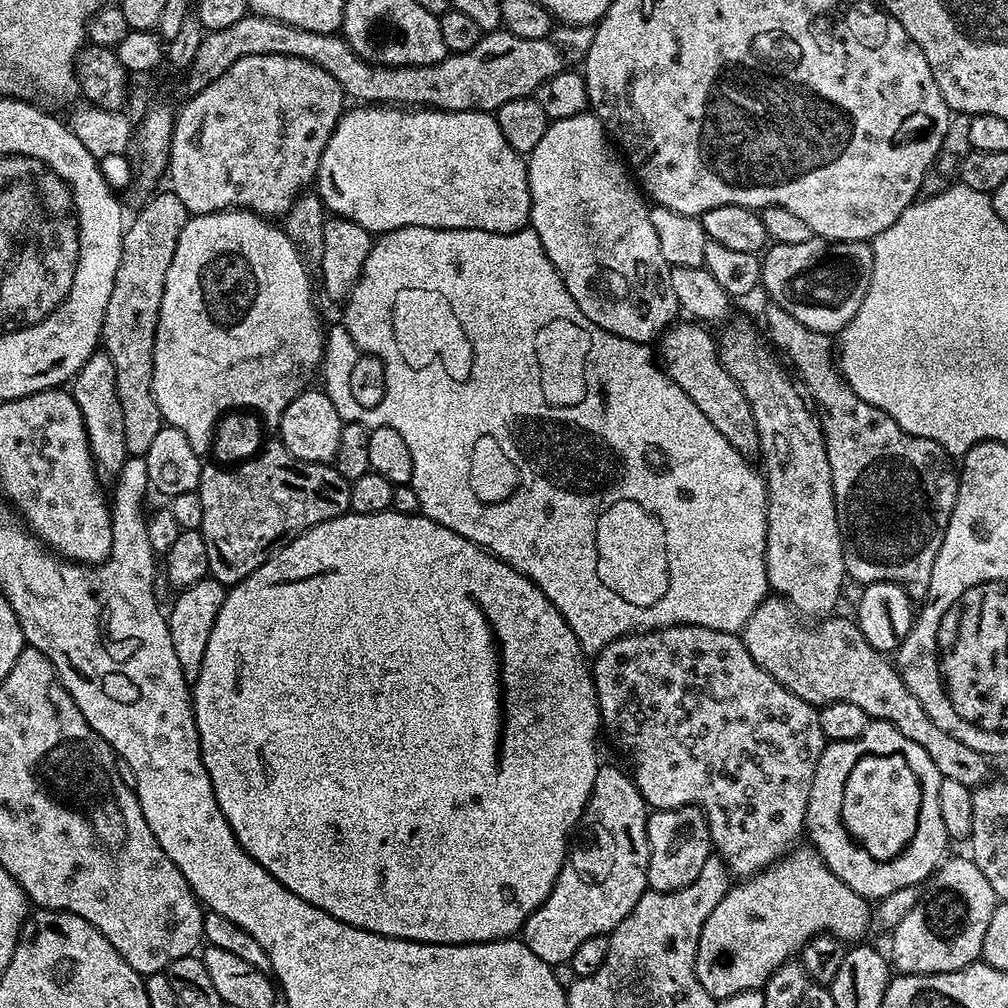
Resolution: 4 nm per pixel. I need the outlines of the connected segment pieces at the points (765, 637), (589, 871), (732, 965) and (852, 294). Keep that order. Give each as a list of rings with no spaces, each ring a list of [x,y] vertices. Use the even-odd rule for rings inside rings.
[[[772,594],[758,605],[742,629],[742,639],[746,650],[750,650],[750,658],[754,658],[754,662],[758,662],[758,666],[762,666],[762,670],[766,670],[766,674],[774,678],[774,682],[778,682],[783,688],[813,706],[833,704],[836,700],[862,706],[862,710],[866,710],[866,714],[872,720],[885,720],[902,734],[906,734],[910,742],[918,742],[918,746],[922,746],[922,750],[930,754],[930,762],[938,766],[943,778],[954,778],[954,782],[962,782],[962,786],[971,789],[979,788],[989,779],[989,757],[983,756],[978,750],[970,750],[966,742],[958,742],[958,738],[950,738],[946,730],[930,722],[930,714],[926,714],[926,710],[922,710],[922,702],[918,702],[918,698],[910,694],[895,663],[885,653],[874,650],[868,645],[856,623],[851,619],[843,620],[842,617],[833,615],[831,618],[821,619],[824,621],[821,622],[820,628],[803,628],[792,614],[794,615],[794,612],[788,600]]]
[[[608,762],[601,763],[568,859],[546,902],[530,914],[522,929],[524,945],[542,962],[553,966],[569,963],[586,938],[608,936],[632,913],[648,888],[649,815],[650,809],[631,775]]]
[[[797,846],[788,855],[761,872],[733,883],[722,902],[714,906],[710,918],[702,926],[696,955],[696,977],[702,982],[702,990],[716,1000],[730,998],[730,994],[742,994],[742,990],[763,989],[764,983],[783,964],[789,963],[804,945],[816,936],[829,932],[845,942],[865,939],[868,927],[874,924],[874,908],[862,894],[850,890],[842,878],[838,878],[826,866],[826,862],[811,846]]]
[[[813,238],[793,244],[773,243],[763,253],[760,279],[773,305],[786,310],[802,326],[825,334],[839,333],[854,318],[874,270],[871,243],[862,240]]]

